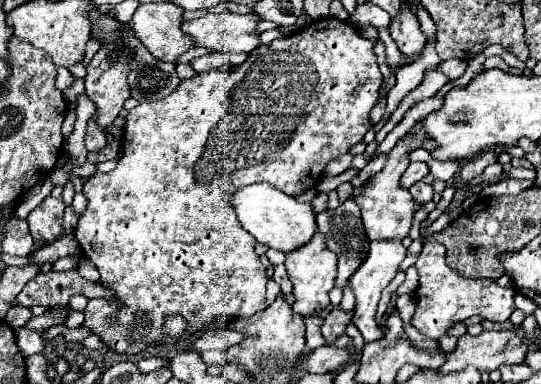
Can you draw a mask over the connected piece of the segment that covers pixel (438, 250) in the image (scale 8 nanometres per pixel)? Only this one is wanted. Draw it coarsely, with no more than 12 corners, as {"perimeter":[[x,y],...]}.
{"perimeter":[[426,240],[412,326],[436,340],[470,316],[506,322],[514,288],[462,280]]}

